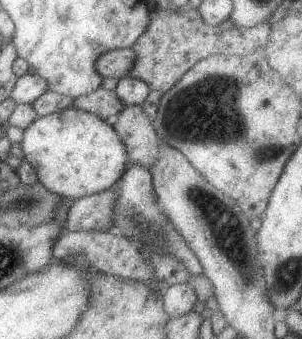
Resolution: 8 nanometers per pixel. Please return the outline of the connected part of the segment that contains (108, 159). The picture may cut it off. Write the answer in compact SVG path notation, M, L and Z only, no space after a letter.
M70 107L50 115L37 116L23 129L19 143L23 158L32 165L38 183L46 191L67 200L112 188L129 165L128 153L112 129L112 122L82 109Z

